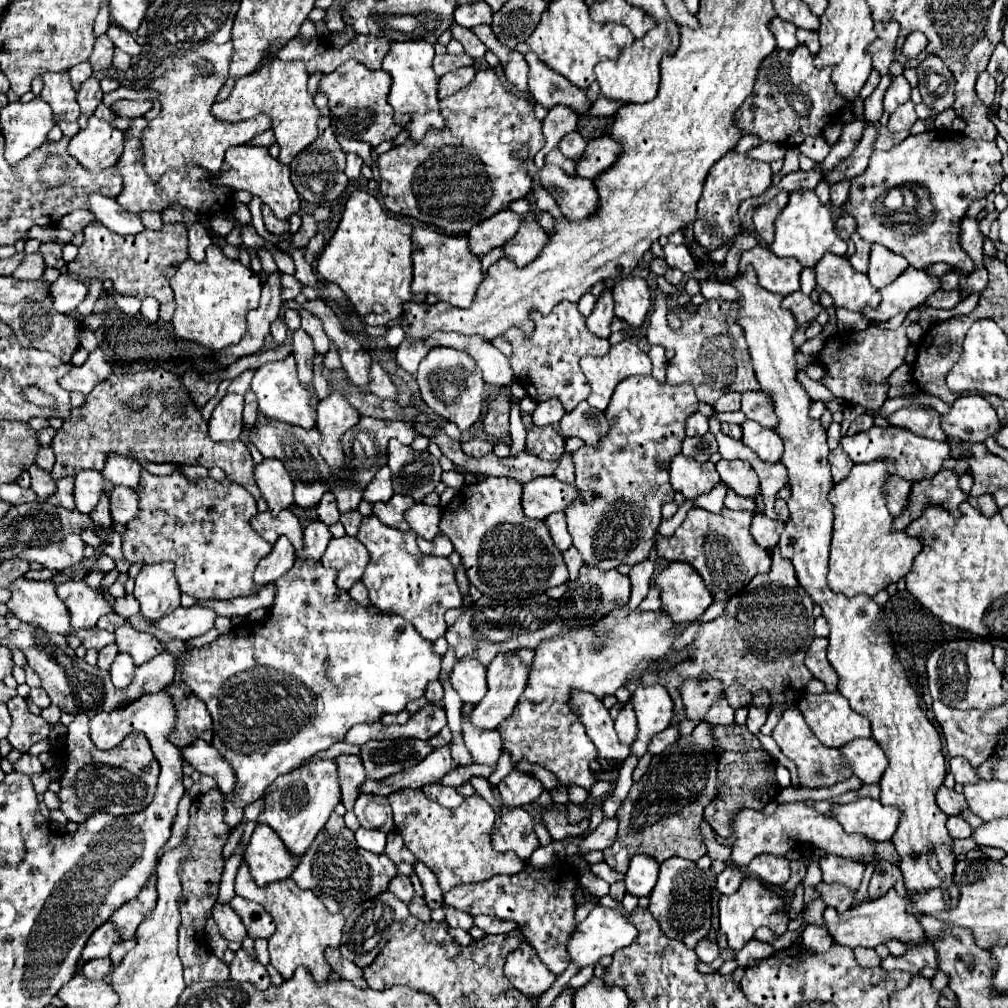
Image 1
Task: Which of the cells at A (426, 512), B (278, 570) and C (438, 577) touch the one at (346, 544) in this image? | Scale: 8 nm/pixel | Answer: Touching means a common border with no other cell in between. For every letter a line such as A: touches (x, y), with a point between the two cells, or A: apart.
A: apart
B: apart
C: touches (368, 555)

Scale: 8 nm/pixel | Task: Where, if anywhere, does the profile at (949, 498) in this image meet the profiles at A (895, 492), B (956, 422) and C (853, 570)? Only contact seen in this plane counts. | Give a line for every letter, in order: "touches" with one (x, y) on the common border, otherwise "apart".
A: touches (906, 506)
B: apart
C: touches (896, 528)

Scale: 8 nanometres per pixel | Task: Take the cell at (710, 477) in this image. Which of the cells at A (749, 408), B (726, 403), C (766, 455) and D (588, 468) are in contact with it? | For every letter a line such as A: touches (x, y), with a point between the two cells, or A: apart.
A: apart
B: apart
C: apart
D: touches (669, 472)

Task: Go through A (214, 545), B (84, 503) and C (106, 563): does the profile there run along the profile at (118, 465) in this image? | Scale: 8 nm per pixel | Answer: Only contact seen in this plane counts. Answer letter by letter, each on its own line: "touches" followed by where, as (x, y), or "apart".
A: touches (139, 479)
B: touches (104, 477)
C: apart

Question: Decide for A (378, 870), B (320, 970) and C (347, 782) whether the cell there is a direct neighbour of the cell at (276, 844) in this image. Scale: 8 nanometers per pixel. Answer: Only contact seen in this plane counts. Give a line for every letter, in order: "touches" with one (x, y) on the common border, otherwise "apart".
A: touches (296, 866)
B: touches (254, 879)
C: apart

